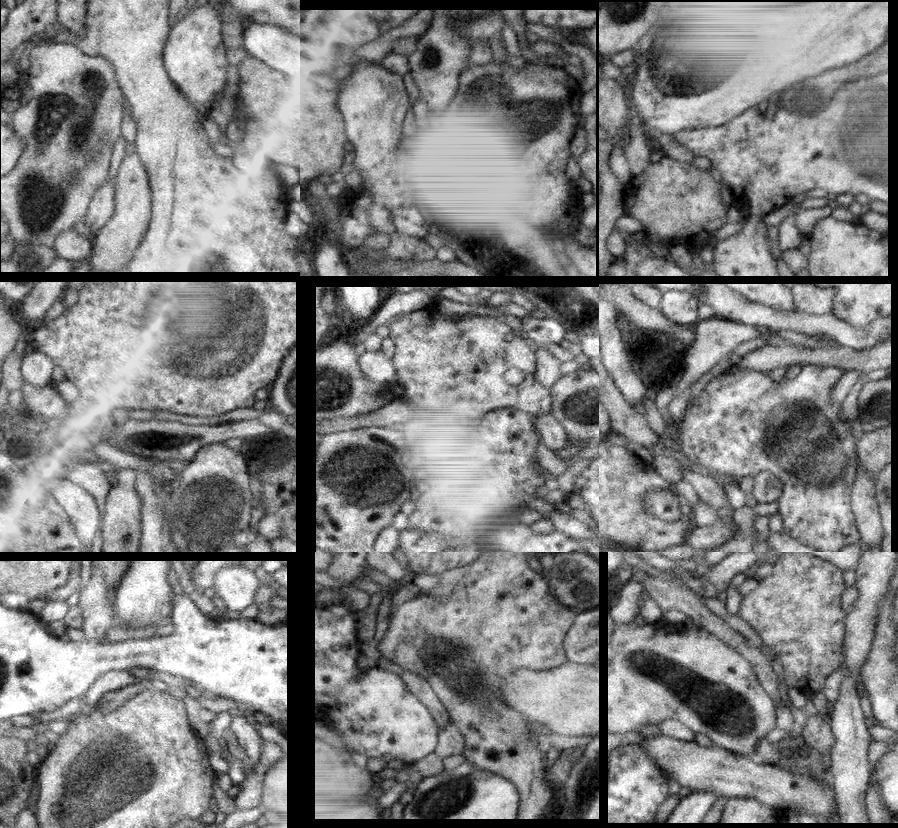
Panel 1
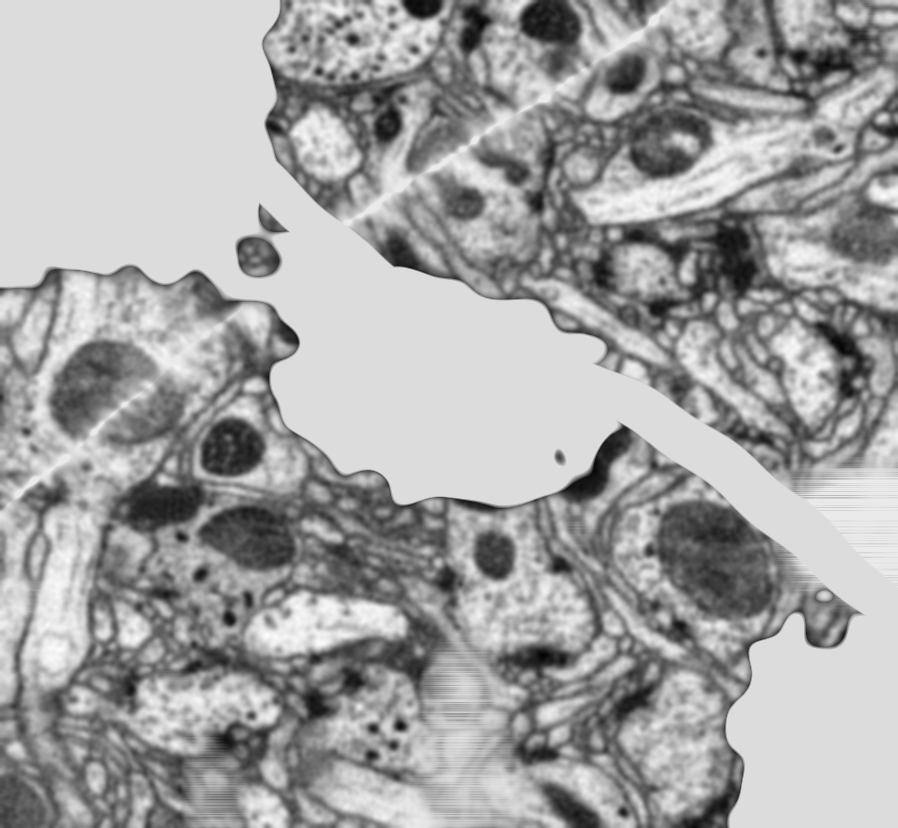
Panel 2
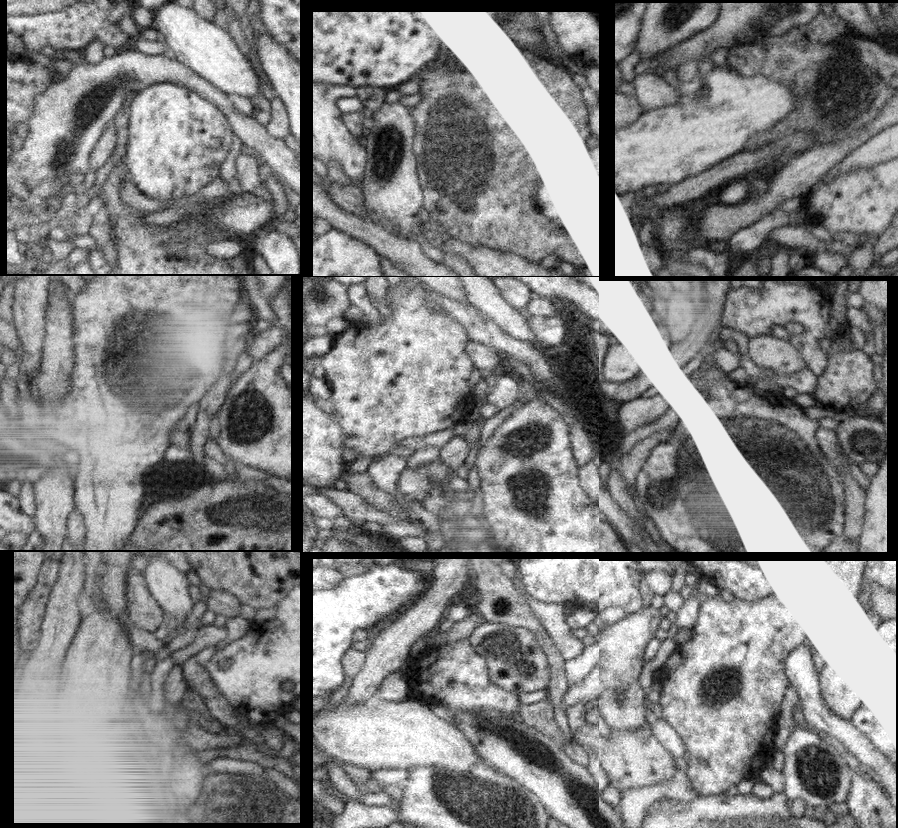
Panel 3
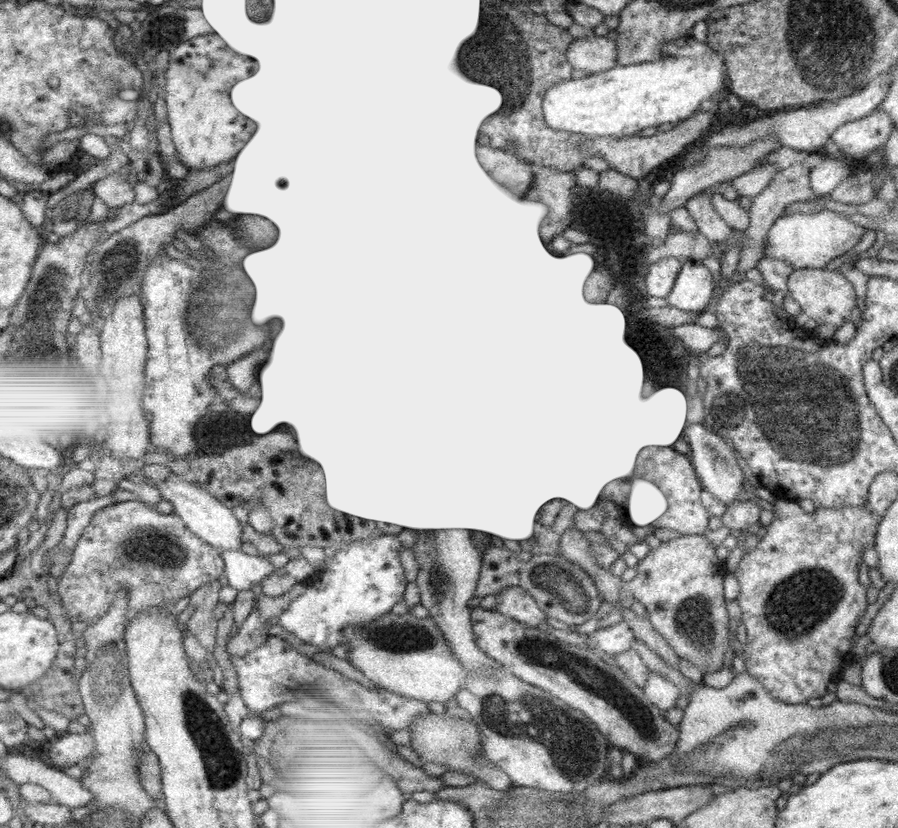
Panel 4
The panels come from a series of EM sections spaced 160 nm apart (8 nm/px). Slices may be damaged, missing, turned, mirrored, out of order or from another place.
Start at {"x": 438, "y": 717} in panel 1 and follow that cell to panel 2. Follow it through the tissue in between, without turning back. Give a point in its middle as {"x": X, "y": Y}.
{"x": 271, "y": 768}

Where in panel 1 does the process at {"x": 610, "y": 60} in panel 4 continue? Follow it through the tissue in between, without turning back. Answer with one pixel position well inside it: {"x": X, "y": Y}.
{"x": 607, "y": 102}

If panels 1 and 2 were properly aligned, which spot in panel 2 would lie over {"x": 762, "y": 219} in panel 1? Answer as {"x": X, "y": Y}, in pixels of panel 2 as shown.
{"x": 729, "y": 307}

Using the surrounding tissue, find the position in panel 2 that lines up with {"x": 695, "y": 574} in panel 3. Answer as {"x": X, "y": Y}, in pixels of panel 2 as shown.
{"x": 656, "y": 623}

